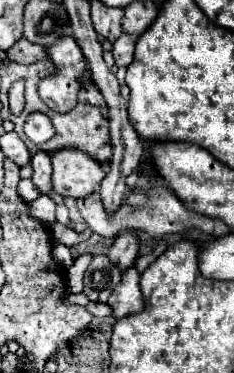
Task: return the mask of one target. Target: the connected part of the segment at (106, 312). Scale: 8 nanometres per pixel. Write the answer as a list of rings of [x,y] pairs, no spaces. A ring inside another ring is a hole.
[[[89,303],[87,309],[97,317],[97,319],[107,319],[113,317],[113,309],[107,303]]]

